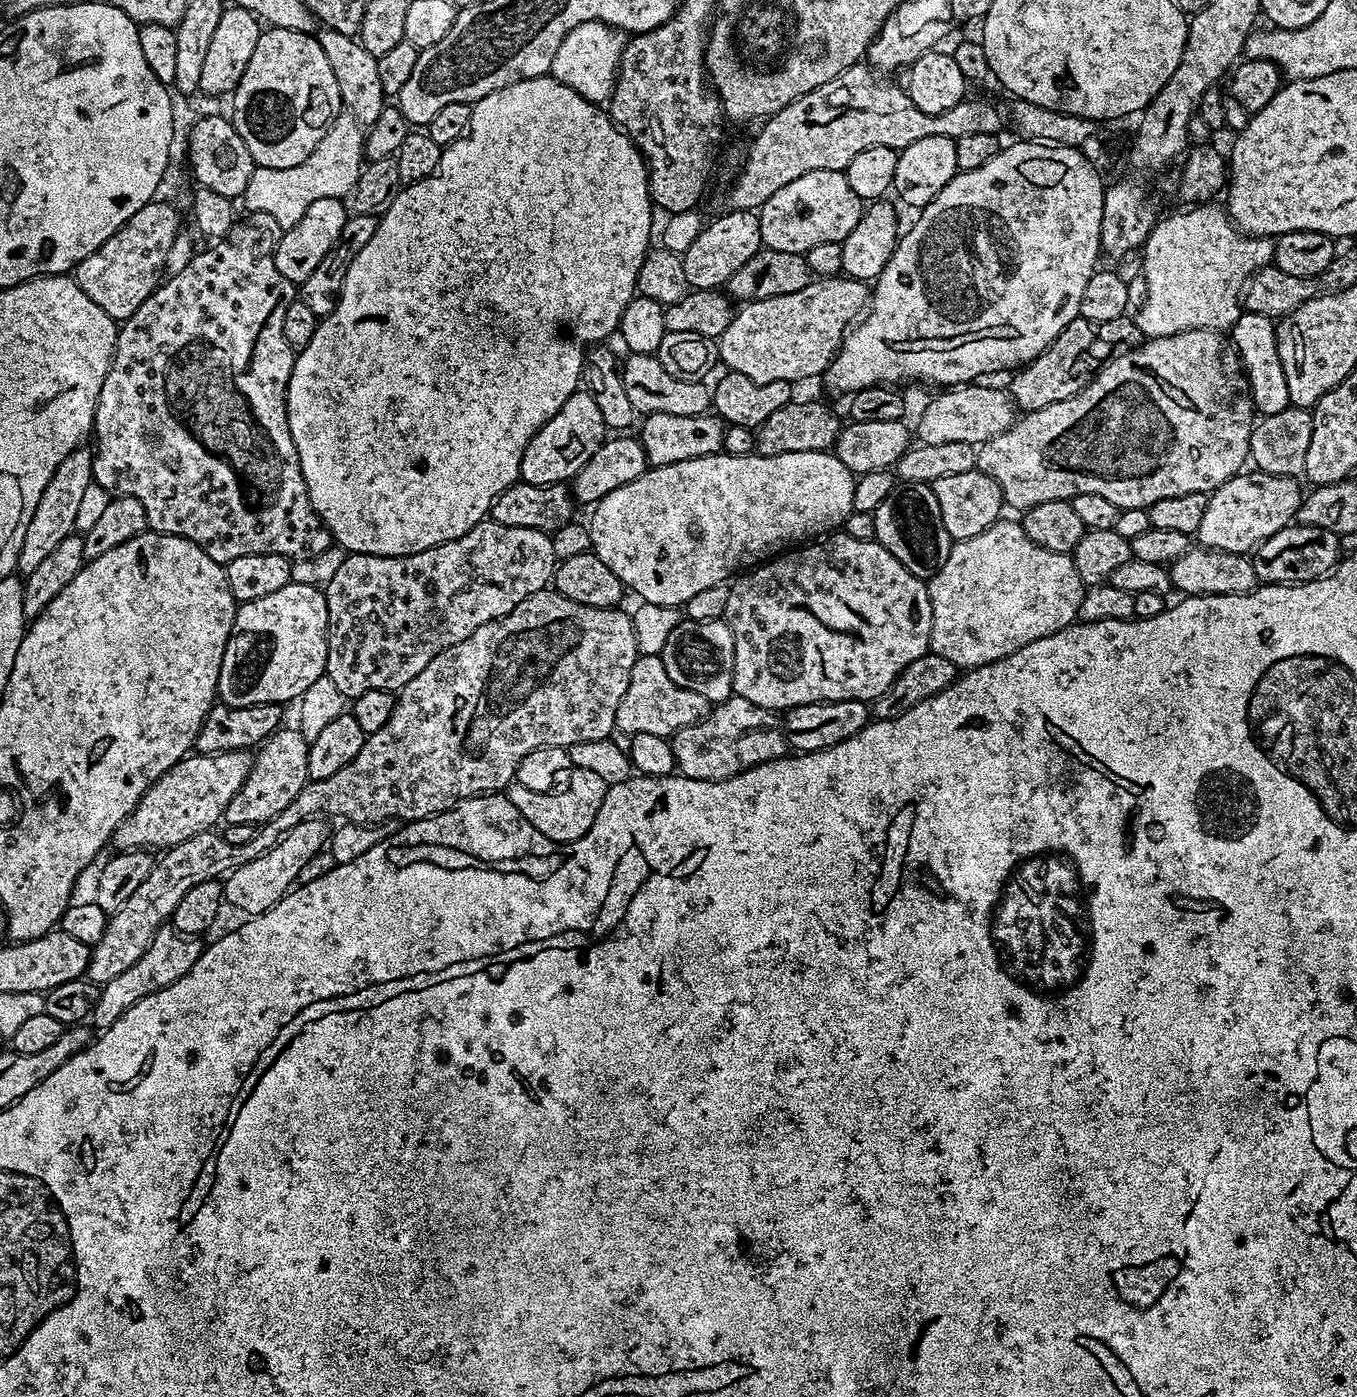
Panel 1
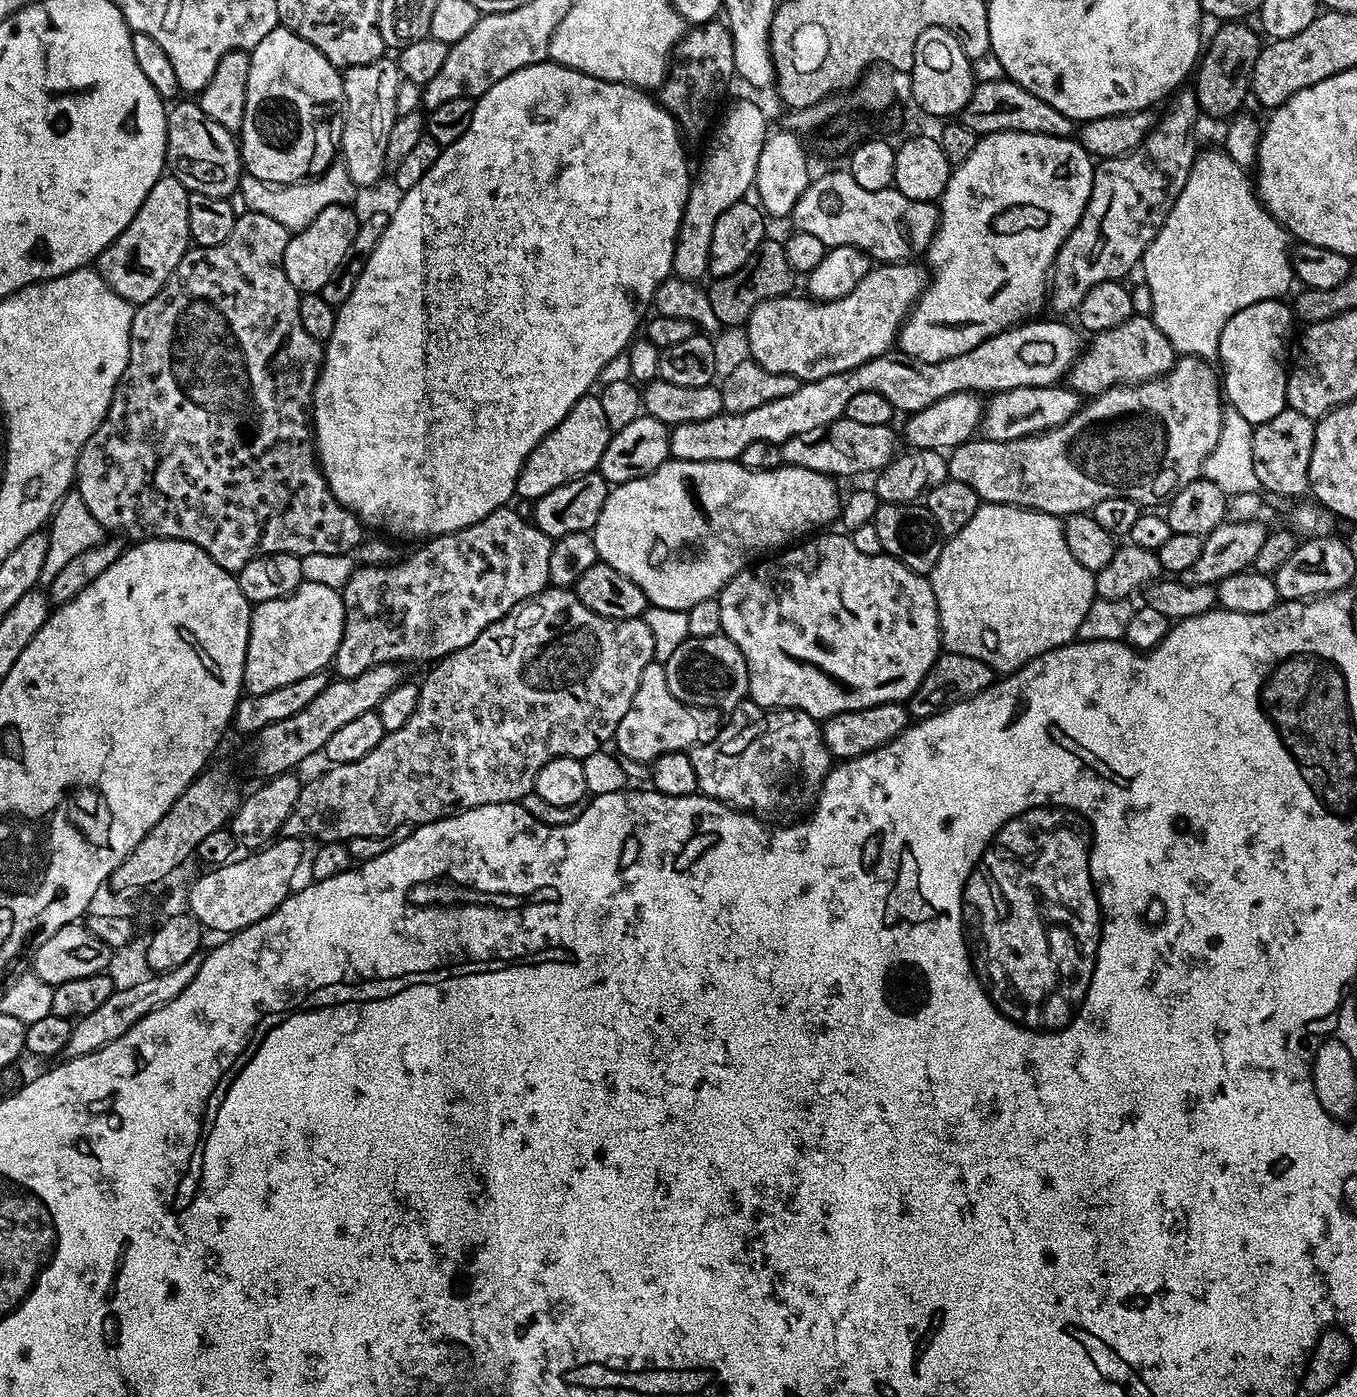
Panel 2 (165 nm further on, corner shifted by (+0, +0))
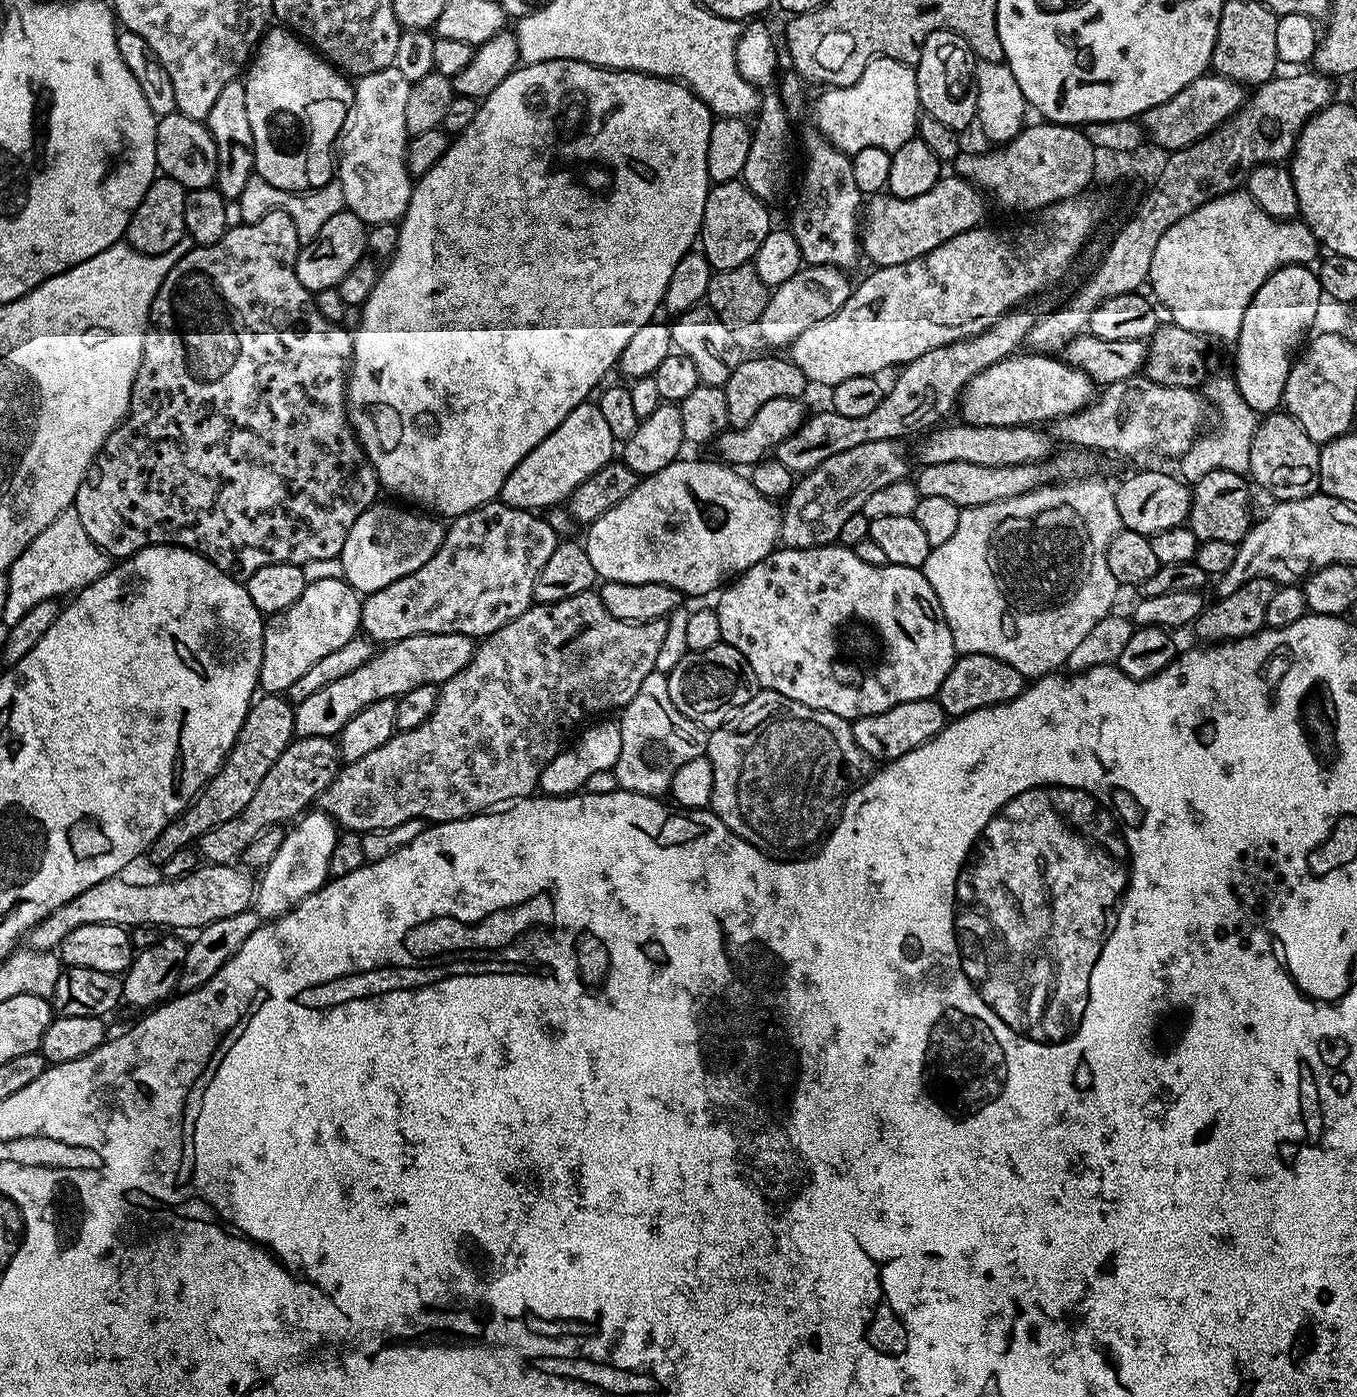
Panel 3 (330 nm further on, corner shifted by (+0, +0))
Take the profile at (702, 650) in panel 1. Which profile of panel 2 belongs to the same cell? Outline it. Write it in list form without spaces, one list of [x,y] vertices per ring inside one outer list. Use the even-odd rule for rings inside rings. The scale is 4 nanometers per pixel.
[[[723,634],[710,638],[687,636],[664,664],[670,694],[693,709],[736,708],[748,696],[748,667],[742,650]]]

